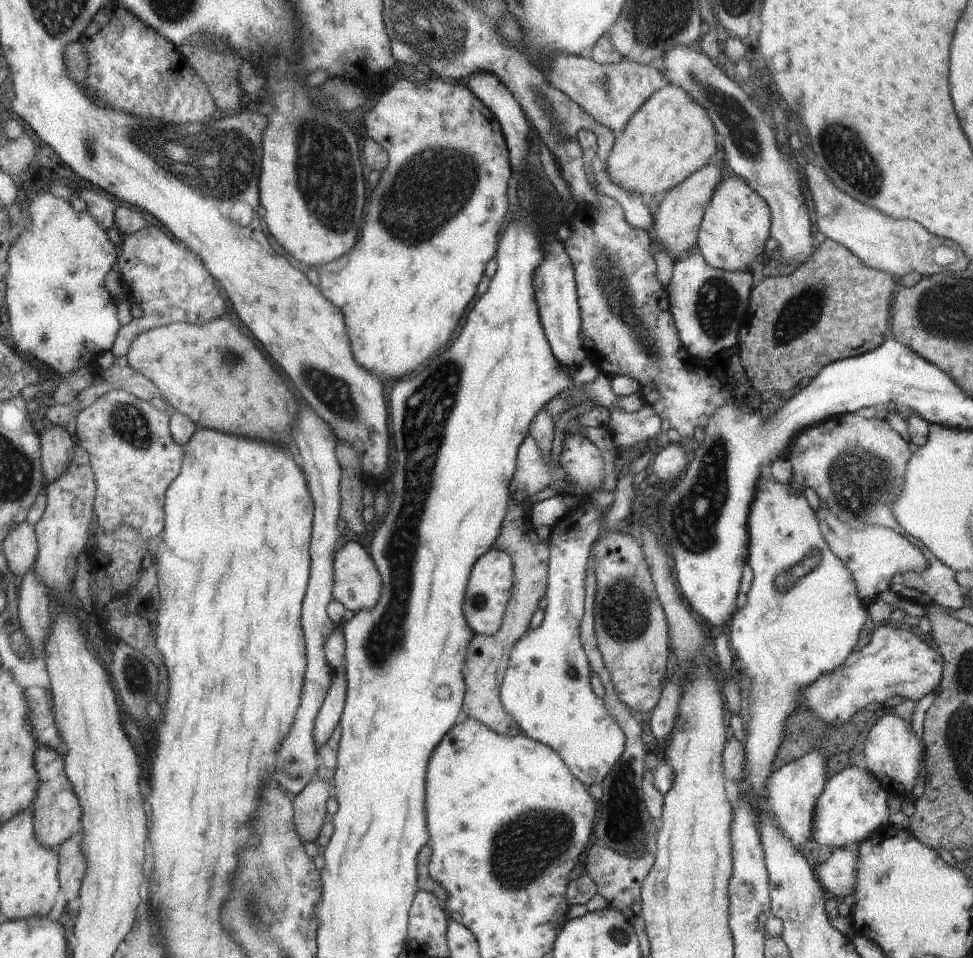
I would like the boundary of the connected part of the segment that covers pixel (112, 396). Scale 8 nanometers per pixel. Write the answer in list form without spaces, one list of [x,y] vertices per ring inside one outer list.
[[[110,391],[100,398],[97,398],[89,407],[80,411],[77,416],[77,426],[75,429],[76,444],[80,445],[87,452],[89,456],[91,467],[95,476],[95,483],[97,488],[96,498],[93,504],[96,518],[98,518],[98,526],[107,535],[115,533],[120,527],[133,528],[145,541],[152,541],[154,537],[161,534],[164,530],[165,523],[165,492],[168,490],[172,481],[178,476],[181,469],[183,459],[183,448],[175,443],[171,430],[169,429],[170,415],[165,412],[160,412],[154,405],[148,401],[140,400],[134,395],[126,391]]]

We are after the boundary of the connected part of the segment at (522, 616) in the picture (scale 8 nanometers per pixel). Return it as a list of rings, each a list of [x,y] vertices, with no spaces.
[[[509,498],[507,513],[500,527],[500,534],[493,544],[494,549],[504,551],[513,560],[513,587],[506,605],[505,619],[494,636],[476,634],[467,648],[463,668],[466,694],[463,702],[463,717],[474,717],[494,732],[506,736],[522,735],[522,729],[507,713],[500,698],[500,689],[509,665],[509,656],[515,644],[530,630],[532,614],[540,611],[540,600],[545,596],[548,582],[549,543],[543,541],[527,517],[528,501]]]

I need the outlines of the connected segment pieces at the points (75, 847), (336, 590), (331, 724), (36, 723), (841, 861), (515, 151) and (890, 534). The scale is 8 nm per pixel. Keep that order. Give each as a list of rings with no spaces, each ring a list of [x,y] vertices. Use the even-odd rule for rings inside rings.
[[[81,836],[70,837],[53,850],[58,857],[58,880],[67,902],[75,905],[82,879],[86,872],[86,859],[81,853]]]
[[[349,541],[333,554],[333,587],[332,596],[348,610],[358,612],[371,609],[378,602],[382,579],[366,549],[356,541]]]
[[[342,666],[333,669],[333,677],[332,677],[330,688],[328,689],[325,701],[323,702],[322,708],[320,709],[320,712],[318,713],[318,716],[316,717],[315,720],[315,725],[313,730],[313,741],[317,746],[317,752],[318,752],[318,747],[321,747],[323,744],[326,744],[326,742],[328,742],[328,740],[331,739],[334,729],[339,726],[341,714],[343,713],[343,708],[345,705],[346,695],[347,695],[347,680],[345,679],[345,670],[344,667]]]
[[[40,687],[27,688],[23,692],[28,710],[32,734],[38,746],[51,748],[62,754],[65,750],[64,743],[58,734],[55,725],[55,712],[50,692]]]
[[[834,849],[831,856],[816,867],[816,880],[828,896],[841,901],[845,896],[854,892],[856,857],[857,852]]]
[[[476,73],[475,75],[469,76],[464,83],[468,87],[468,90],[470,90],[470,92],[492,112],[494,118],[498,120],[498,124],[500,124],[502,134],[506,141],[511,168],[514,168],[516,172],[522,172],[522,170],[524,170],[524,164],[526,164],[526,158],[528,158],[528,134],[530,134],[527,116],[522,110],[522,107],[518,104],[514,96],[510,94],[506,86],[498,80],[498,77],[490,73]]]
[[[826,508],[816,512],[821,533],[832,552],[846,565],[854,576],[858,588],[858,598],[868,604],[888,589],[894,575],[900,573],[921,573],[928,568],[928,561],[920,549],[912,546],[903,536],[881,526],[867,526],[864,530],[848,528],[834,513]]]

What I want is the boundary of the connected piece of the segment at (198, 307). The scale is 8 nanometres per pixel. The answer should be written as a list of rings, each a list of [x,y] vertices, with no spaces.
[[[148,225],[138,232],[122,236],[122,254],[117,257],[116,267],[121,272],[124,288],[130,302],[139,306],[138,318],[122,325],[116,335],[111,352],[115,357],[126,357],[131,342],[143,332],[172,323],[205,325],[224,314],[224,300],[214,284],[215,278],[203,267],[202,261],[184,243],[166,236],[162,230]]]

